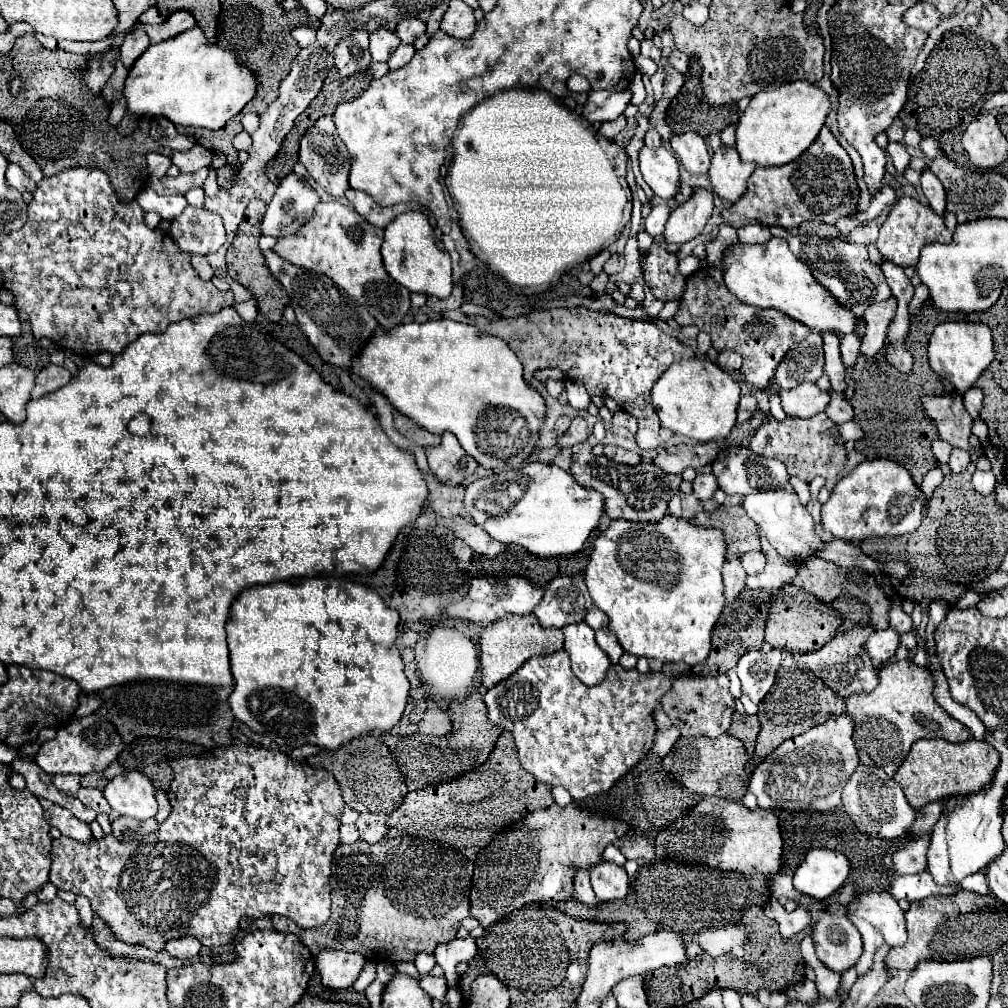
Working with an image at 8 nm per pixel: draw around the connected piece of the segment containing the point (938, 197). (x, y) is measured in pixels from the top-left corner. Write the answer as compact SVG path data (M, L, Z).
M930 168L922 172L920 184L922 184L924 196L926 196L928 202L930 202L930 208L932 208L936 214L944 214L944 208L946 208L946 192L944 192L944 188L942 188L942 182L936 178L936 174L934 174Z

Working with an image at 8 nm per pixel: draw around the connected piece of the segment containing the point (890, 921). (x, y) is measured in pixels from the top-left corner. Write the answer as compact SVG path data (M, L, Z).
M870 890L856 896L848 910L866 922L870 922L890 946L906 944L906 924L904 910L898 900L890 894L890 890Z

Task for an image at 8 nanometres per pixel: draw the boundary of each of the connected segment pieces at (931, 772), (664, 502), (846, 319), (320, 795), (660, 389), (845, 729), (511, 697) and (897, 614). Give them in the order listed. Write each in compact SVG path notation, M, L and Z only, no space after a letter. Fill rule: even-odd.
M974 738L960 744L950 744L946 740L918 740L912 744L910 754L894 774L894 780L902 786L908 804L912 808L922 808L940 798L978 792L990 782L998 764L1000 754L988 742L978 742Z
M588 442L572 446L572 476L582 486L592 486L594 490L600 490L606 498L606 514L610 518L622 518L622 520L634 520L634 522L658 522L660 516L666 514L670 498L680 492L678 486L682 482L680 474L666 474L654 464L616 464L608 458L596 458L592 454L592 446Z
M770 238L766 244L740 244L734 242L722 256L724 284L744 304L758 308L774 308L790 318L806 324L812 330L830 330L838 334L850 334L854 330L864 332L864 320L856 318L850 310L840 308L832 296L812 278L812 272L800 262L788 248L786 240Z
M234 740L230 746L214 748L202 756L190 756L190 758L180 758L174 760L172 764L174 770L174 780L168 790L168 798L172 804L170 816L160 824L160 828L152 834L142 836L140 840L124 842L118 840L116 836L108 834L102 840L92 840L92 842L78 842L68 836L60 836L52 842L52 870L50 870L50 882L58 890L70 890L74 894L82 894L90 898L92 910L100 914L112 932L128 942L128 944L144 944L154 950L162 950L164 944L174 938L174 936L196 936L204 946L222 946L234 940L238 932L238 924L244 916L272 916L280 914L290 920L294 920L302 928L318 928L330 918L330 888L328 888L328 876L330 876L330 862L332 854L340 844L338 838L338 826L340 826L340 816L344 810L344 800L340 794L340 788L332 774L322 768L312 768L306 762L294 762L282 752L272 752L264 748L254 748L248 744L242 744Z
M692 358L672 364L652 386L650 398L660 422L668 430L706 444L726 440L736 426L740 386L728 372L720 370L706 358Z
M842 714L808 732L784 740L752 772L750 792L758 798L760 808L772 810L810 810L826 812L842 804L842 788L852 770L858 766L858 752L852 742L852 720Z
M560 650L548 656L532 656L526 660L510 678L492 686L492 690L486 690L484 704L488 708L490 722L512 734L518 760L522 768L536 778L536 782L550 788L562 786L574 800L584 800L588 796L608 792L652 750L656 734L654 710L670 688L672 680L662 672L640 674L636 668L626 672L618 664L612 664L608 678L604 678L600 686L584 686L574 676L568 654Z
M894 596L892 604L890 604L890 626L896 632L910 632L912 630L912 618L902 610L902 600L898 596Z

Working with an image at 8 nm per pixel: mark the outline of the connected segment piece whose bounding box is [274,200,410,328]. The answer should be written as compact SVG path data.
M324 200L316 208L312 222L306 222L296 236L280 238L274 252L286 258L290 264L306 270L326 274L338 286L342 286L356 302L364 304L366 310L378 320L380 326L392 328L404 320L410 310L410 292L394 282L380 256L382 228L366 222L352 208L346 208L338 200Z

